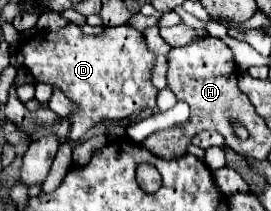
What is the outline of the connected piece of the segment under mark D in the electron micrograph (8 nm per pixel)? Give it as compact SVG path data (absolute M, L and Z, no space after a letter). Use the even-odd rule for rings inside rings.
M70 23L56 33L38 31L20 47L24 51L24 67L36 81L58 85L80 107L68 117L72 125L68 139L72 141L80 141L102 119L126 119L144 107L156 107L158 89L150 83L154 53L146 49L142 33L134 27L106 27L100 35L84 35L78 25Z

